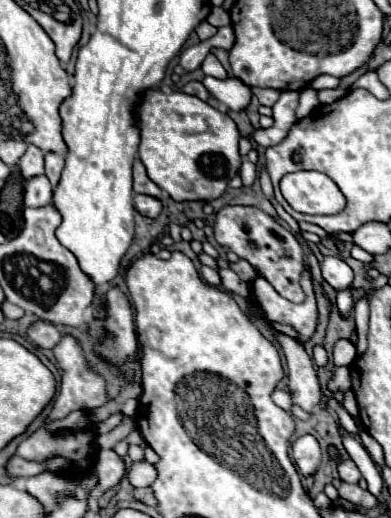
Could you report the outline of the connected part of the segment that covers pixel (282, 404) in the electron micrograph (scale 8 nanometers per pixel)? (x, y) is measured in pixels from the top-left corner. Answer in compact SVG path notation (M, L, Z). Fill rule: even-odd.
M275 390L273 392L273 402L279 406L279 408L283 408L283 410L291 410L291 406L293 406L293 402L291 402L291 396L285 392L285 390Z

